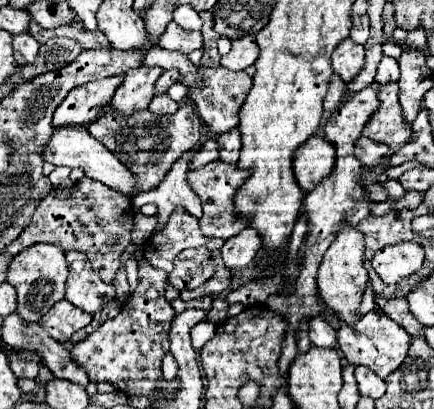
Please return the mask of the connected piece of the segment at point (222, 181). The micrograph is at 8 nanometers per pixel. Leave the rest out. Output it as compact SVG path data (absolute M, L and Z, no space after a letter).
M213 160L207 166L187 174L189 184L193 186L193 190L199 194L199 198L203 202L203 216L199 220L203 236L213 236L213 238L227 240L227 238L237 236L241 230L247 228L247 222L241 220L239 216L235 216L235 212L233 212L233 192L237 190L239 184L245 182L247 176L249 176L249 172L239 170L237 166L225 164L221 160Z

